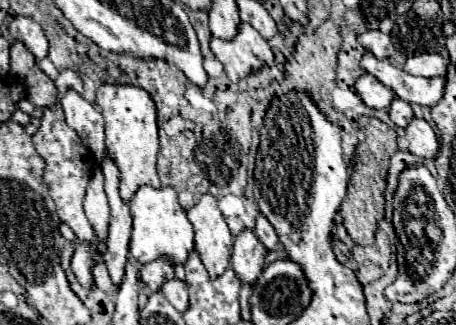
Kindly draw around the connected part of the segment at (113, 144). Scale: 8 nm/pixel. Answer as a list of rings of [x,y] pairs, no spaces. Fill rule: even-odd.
[[[102,84],[96,94],[96,104],[106,122],[106,150],[112,156],[114,164],[120,170],[120,196],[124,202],[136,194],[140,186],[160,188],[156,174],[156,154],[158,154],[158,124],[156,124],[156,106],[150,94],[136,86],[120,84]]]

